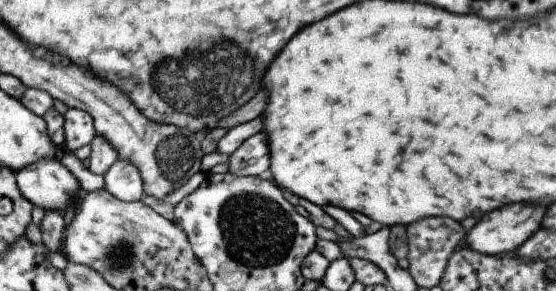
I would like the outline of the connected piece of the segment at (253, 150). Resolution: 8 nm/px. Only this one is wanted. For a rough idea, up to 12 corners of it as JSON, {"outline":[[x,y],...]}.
{"outline":[[263,131],[229,156],[234,176],[258,176],[270,168]]}

